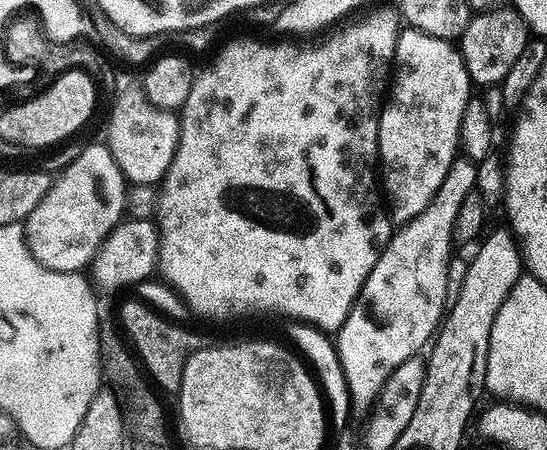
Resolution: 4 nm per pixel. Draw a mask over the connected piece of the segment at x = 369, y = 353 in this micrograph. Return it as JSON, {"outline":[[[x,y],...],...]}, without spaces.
{"outline":[[[455,163],[450,173],[444,175],[442,189],[436,191],[432,203],[391,236],[342,328],[337,330],[338,358],[346,376],[350,404],[355,410],[371,410],[392,371],[409,357],[419,356],[442,324],[448,309],[446,292],[453,225],[466,191],[475,188],[474,174],[479,169],[477,164],[465,164]]]}

